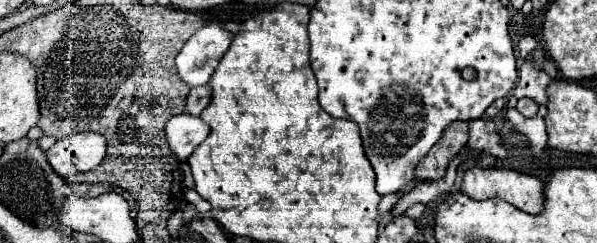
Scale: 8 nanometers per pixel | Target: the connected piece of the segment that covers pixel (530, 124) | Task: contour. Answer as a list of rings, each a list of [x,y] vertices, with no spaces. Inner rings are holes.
[[[508,109],[506,117],[510,119],[510,123],[528,137],[530,145],[532,145],[532,155],[540,157],[544,153],[546,147],[546,129],[544,129],[544,119],[540,115],[534,117],[524,117],[522,113],[518,113],[516,109]]]

